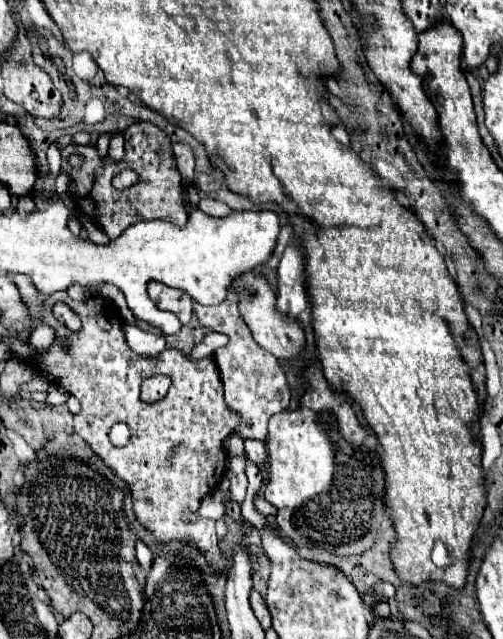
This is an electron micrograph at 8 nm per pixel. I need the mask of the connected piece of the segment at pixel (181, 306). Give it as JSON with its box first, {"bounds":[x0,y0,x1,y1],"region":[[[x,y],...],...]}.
{"bounds":[148,281,192,323],"region":[[[150,281],[148,283],[148,295],[154,303],[158,303],[158,309],[174,313],[180,319],[180,323],[190,323],[192,299],[184,291],[166,287],[166,285],[156,283],[156,281]]]}

